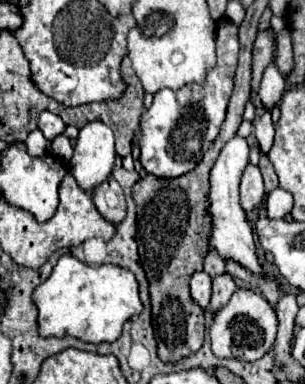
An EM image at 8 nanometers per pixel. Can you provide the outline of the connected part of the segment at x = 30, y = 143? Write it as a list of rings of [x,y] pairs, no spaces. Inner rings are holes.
[[[33,130],[27,140],[25,140],[25,146],[29,150],[31,156],[43,156],[43,152],[47,152],[51,148],[51,142],[45,140],[43,132],[41,130]]]

